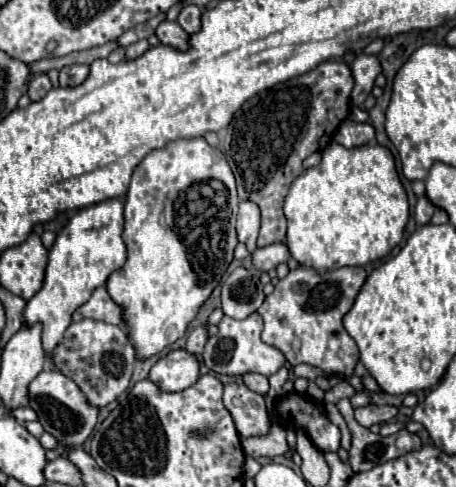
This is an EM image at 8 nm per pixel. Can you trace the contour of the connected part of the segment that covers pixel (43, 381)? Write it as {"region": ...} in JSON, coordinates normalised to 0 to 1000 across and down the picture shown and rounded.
{"region":[[[96,760],[66,784],[61,834],[83,850],[83,867],[101,887],[123,903],[140,903],[162,916],[180,916],[180,908],[202,891],[215,858],[215,838],[202,838],[175,797],[127,760]]]}

